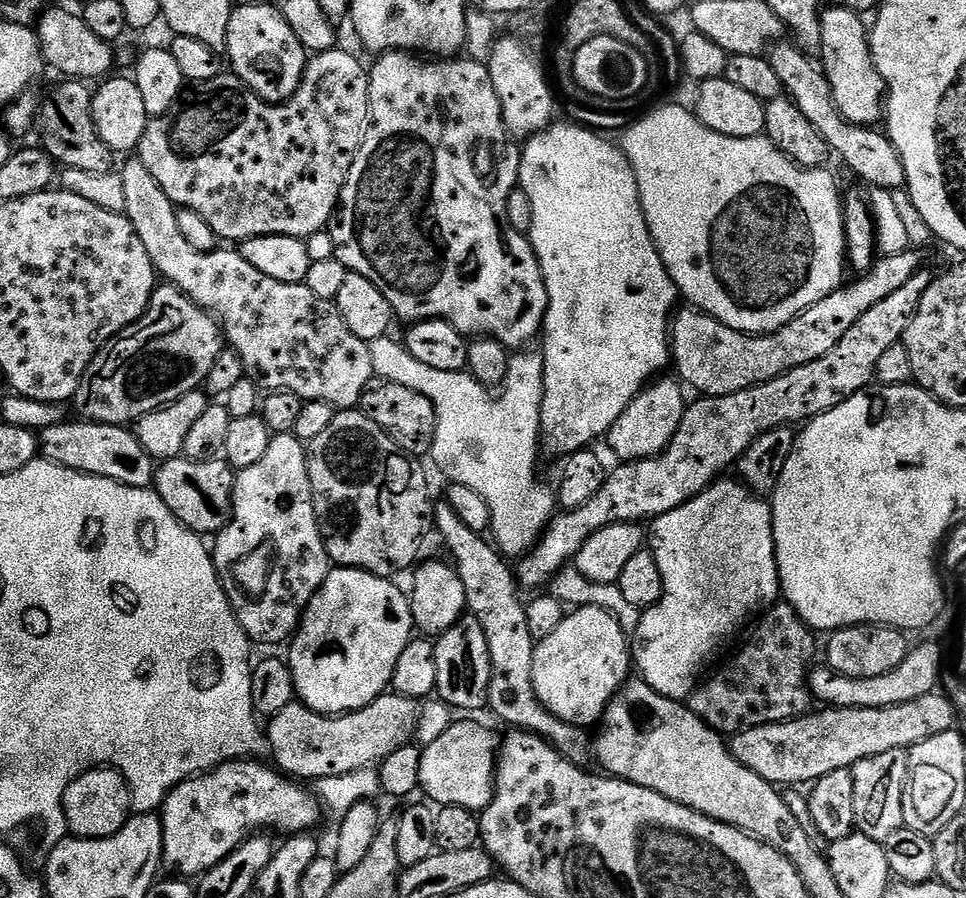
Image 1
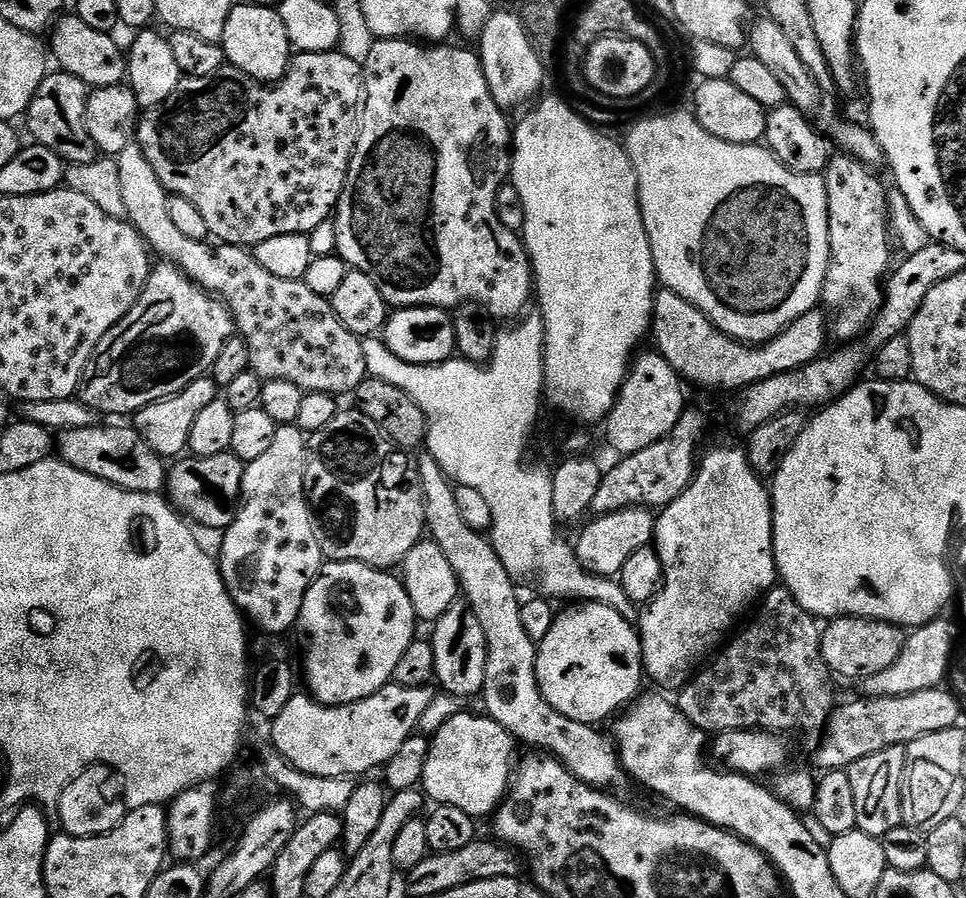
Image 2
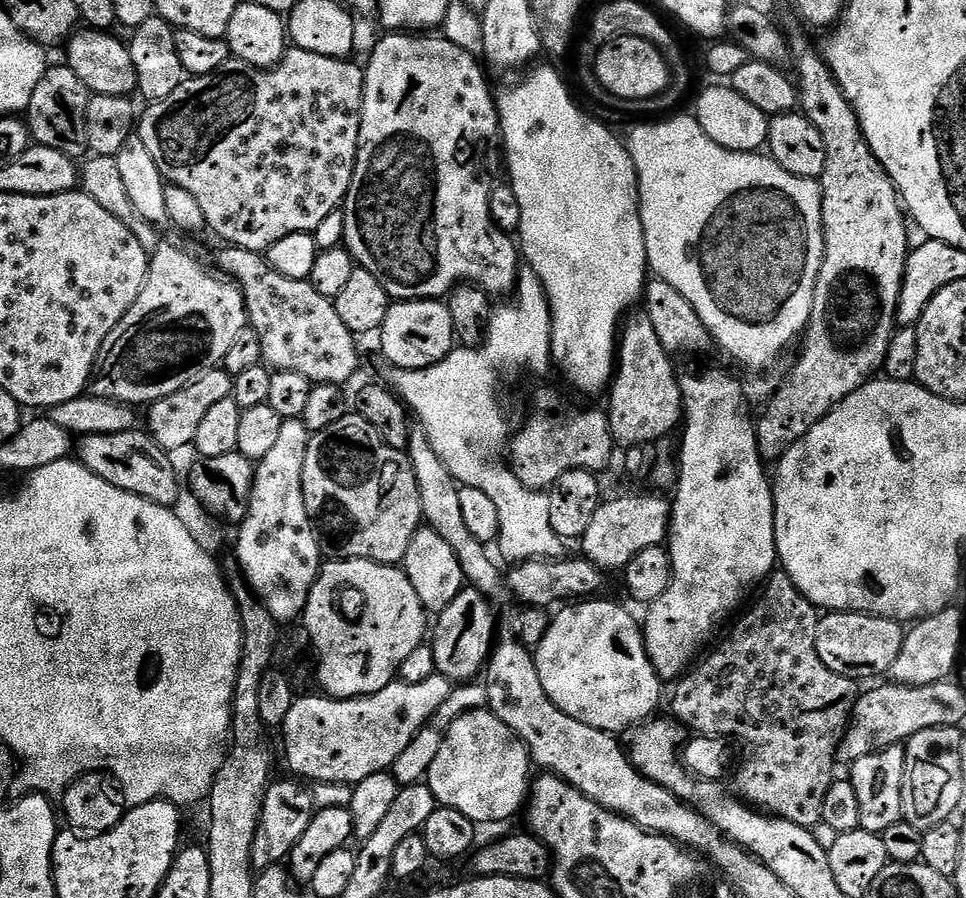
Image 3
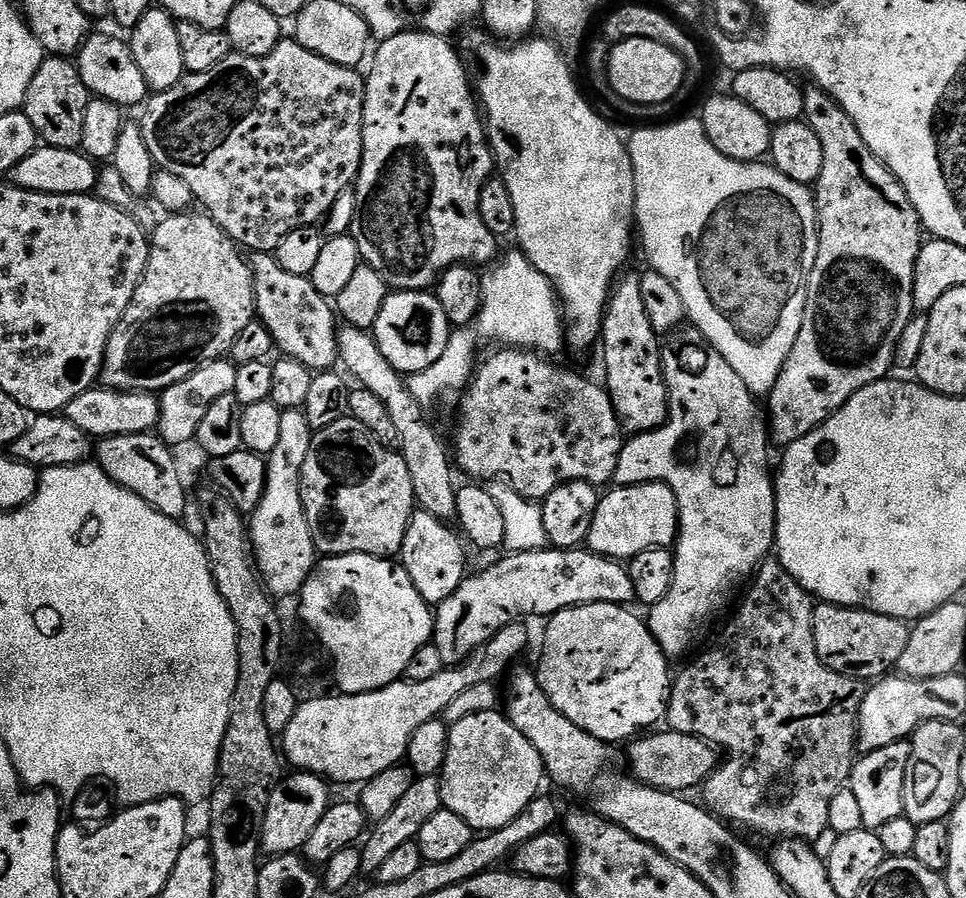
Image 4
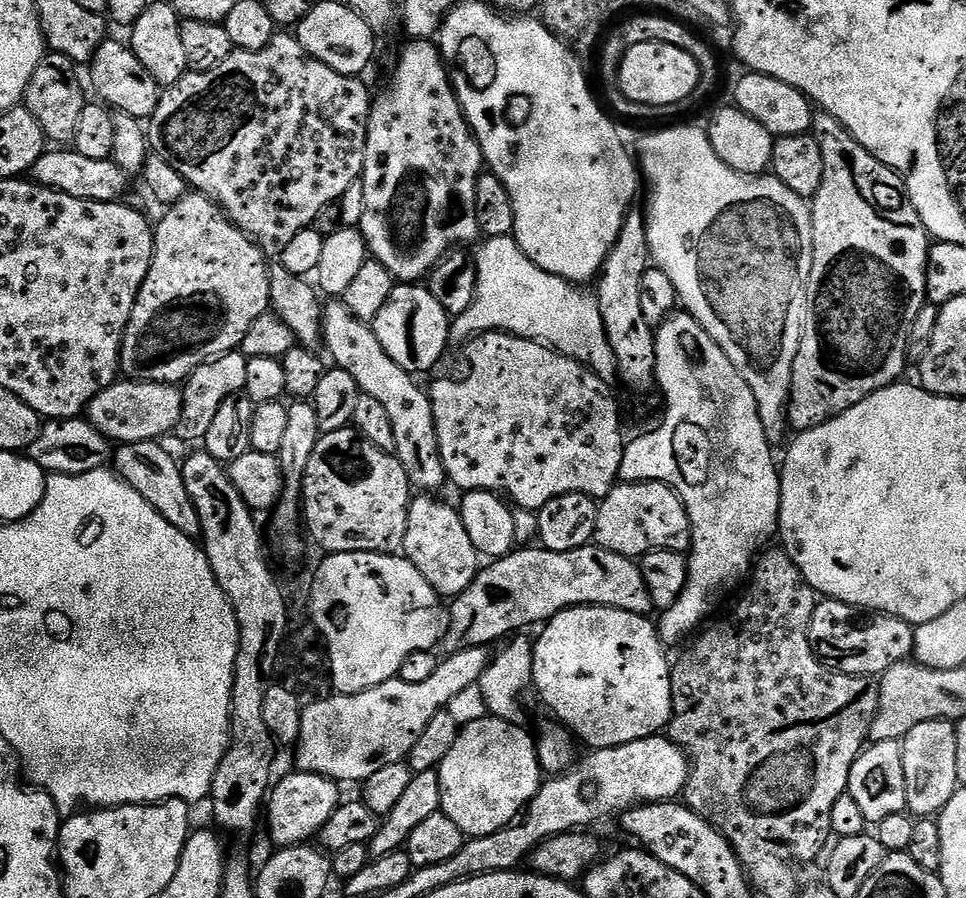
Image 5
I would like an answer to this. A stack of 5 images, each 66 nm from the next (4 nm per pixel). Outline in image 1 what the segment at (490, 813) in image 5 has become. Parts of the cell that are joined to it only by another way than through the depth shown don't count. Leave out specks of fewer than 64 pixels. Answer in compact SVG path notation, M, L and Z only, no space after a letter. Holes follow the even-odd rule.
M476 718L460 719L451 723L444 734L423 745L419 791L425 792L433 805L462 806L479 814L492 800L500 740L486 725L479 724Z

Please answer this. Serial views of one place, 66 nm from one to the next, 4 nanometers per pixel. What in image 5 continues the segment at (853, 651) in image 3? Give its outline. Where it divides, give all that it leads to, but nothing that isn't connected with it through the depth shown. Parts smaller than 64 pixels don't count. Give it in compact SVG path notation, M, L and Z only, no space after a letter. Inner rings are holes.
M821 599L810 618L808 637L820 662L832 672L847 676L879 678L890 666L903 664L913 655L916 637L913 625L884 612L869 612L843 604L841 600Z

